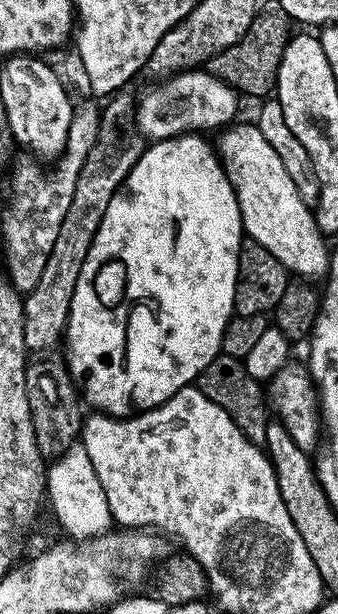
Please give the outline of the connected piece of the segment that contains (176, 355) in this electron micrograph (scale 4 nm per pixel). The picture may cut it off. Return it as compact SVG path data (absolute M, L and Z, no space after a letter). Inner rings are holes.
M185 134L181 136L172 137L170 140L156 140L153 141L143 151L142 157L136 162L136 166L132 166L132 170L128 174L128 178L118 188L118 193L112 198L112 202L108 202L108 210L104 210L104 222L100 222L100 230L96 230L96 238L92 238L92 246L88 250L88 254L82 263L80 270L80 278L76 278L76 290L72 294L72 302L70 303L70 313L66 319L66 330L64 333L64 344L66 342L66 352L64 351L64 359L66 362L67 370L70 372L71 378L77 385L81 399L87 405L91 404L91 409L97 410L99 413L115 418L125 418L133 416L139 412L150 412L154 408L160 407L164 402L168 402L168 398L172 398L172 394L176 394L181 388L189 388L197 381L198 376L208 366L208 362L212 362L220 355L222 350L222 339L224 338L224 330L228 326L230 317L235 315L234 310L234 287L238 281L238 251L244 239L242 231L242 219L240 218L240 206L236 194L232 190L232 186L226 177L226 171L222 169L222 161L218 159L217 151L206 140L198 134Z

